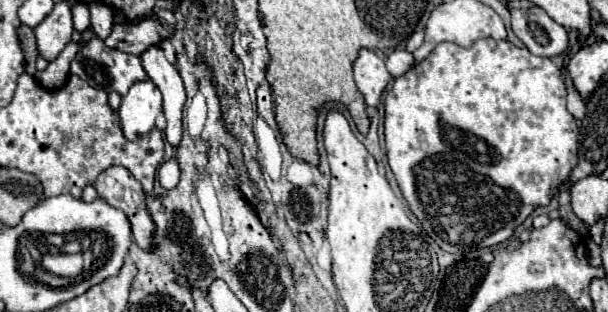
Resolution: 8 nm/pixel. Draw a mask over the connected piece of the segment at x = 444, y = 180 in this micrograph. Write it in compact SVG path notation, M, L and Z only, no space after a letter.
M493 38L477 40L471 48L461 48L449 42L439 44L423 62L413 64L403 76L393 80L393 86L385 96L385 150L389 166L399 182L399 188L411 212L417 216L423 230L439 244L441 250L463 254L475 248L489 248L501 244L513 236L515 228L521 226L537 206L549 204L551 196L555 196L559 186L567 180L569 172L577 166L579 128L575 124L575 118L567 112L565 102L567 102L567 88L561 70L553 64L551 58L533 56L527 48L517 48L507 40L493 40Z

